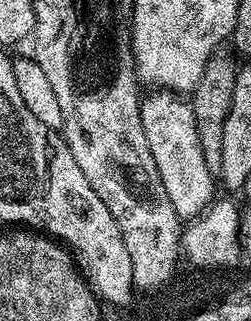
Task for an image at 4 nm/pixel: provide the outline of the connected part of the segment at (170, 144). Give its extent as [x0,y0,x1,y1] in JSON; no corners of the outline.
[140,90,217,222]

